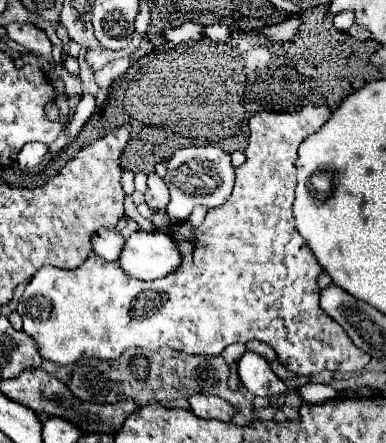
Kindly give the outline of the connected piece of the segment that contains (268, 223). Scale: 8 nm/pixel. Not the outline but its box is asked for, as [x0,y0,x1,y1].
[18,106,370,376]

